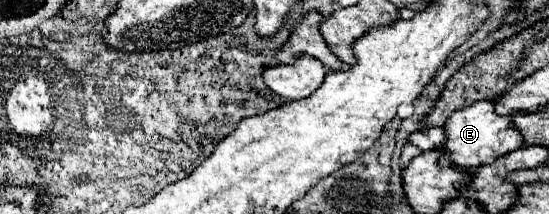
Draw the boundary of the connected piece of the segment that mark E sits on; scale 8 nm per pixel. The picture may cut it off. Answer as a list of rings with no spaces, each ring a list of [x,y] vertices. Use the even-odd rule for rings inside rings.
[[[488,100],[452,112],[444,124],[444,132],[446,140],[440,146],[444,152],[438,160],[440,166],[460,166],[464,170],[470,170],[486,162],[494,162],[494,158],[500,158],[502,154],[508,154],[522,146],[522,136],[510,124],[510,116],[494,114],[494,102]]]

